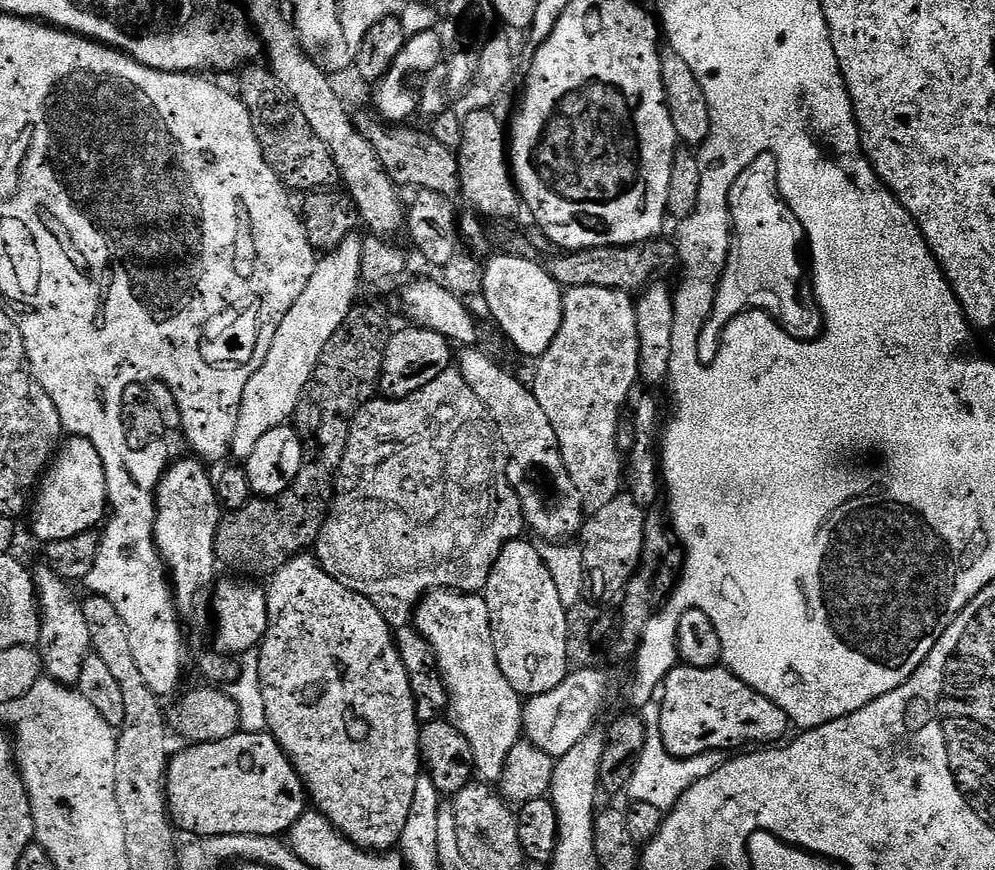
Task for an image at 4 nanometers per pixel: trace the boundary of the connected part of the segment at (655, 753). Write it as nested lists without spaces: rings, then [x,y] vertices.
[[[652,714],[652,717],[649,715],[644,725],[646,726],[646,746],[638,758],[638,766],[630,778],[626,792],[627,795],[633,796],[631,799],[635,803],[671,810],[682,798],[682,794],[690,790],[690,786],[714,774],[714,770],[722,763],[722,756],[718,752],[703,752],[700,756],[680,760],[677,756],[670,755],[662,742],[659,715]]]

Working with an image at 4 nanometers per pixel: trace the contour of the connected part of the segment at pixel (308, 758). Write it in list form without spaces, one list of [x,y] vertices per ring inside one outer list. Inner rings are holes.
[[[301,554],[286,566],[282,566],[270,577],[267,585],[268,594],[268,629],[258,649],[258,674],[262,686],[262,703],[266,706],[267,731],[280,744],[280,749],[288,755],[288,761],[304,783],[306,796],[314,803],[318,811],[330,821],[332,826],[358,848],[366,852],[383,854],[395,849],[400,842],[402,830],[406,830],[406,817],[410,814],[410,802],[414,802],[414,786],[422,775],[420,766],[420,726],[416,718],[415,696],[411,690],[411,680],[407,674],[407,666],[403,664],[396,648],[394,629],[386,622],[386,618],[362,594],[342,586],[316,561],[315,555]]]

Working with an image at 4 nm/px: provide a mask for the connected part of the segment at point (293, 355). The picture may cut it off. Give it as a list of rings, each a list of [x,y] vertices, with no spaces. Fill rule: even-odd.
[[[356,234],[347,236],[333,252],[323,253],[317,259],[316,269],[314,274],[310,274],[306,290],[298,294],[298,302],[290,306],[286,318],[282,318],[274,334],[274,342],[270,342],[270,354],[266,354],[266,362],[262,362],[254,378],[246,382],[238,410],[238,426],[234,429],[230,449],[233,461],[248,461],[250,454],[254,454],[254,446],[258,446],[264,435],[295,417],[302,390],[306,390],[306,382],[310,382],[314,370],[319,366],[322,350],[326,350],[330,338],[334,338],[338,326],[342,326],[350,314],[357,303],[356,295],[362,289],[361,274],[366,244],[358,237]]]

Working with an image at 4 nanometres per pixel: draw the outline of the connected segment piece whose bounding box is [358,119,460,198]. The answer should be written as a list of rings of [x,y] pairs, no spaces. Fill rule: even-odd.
[[[361,119],[358,127],[370,146],[374,146],[384,171],[397,186],[405,184],[411,190],[437,191],[449,198],[460,196],[460,158],[455,151],[436,141],[431,134],[424,137],[418,129],[408,128],[412,126],[389,126],[376,120]]]

